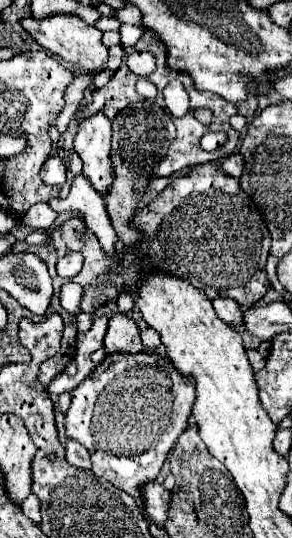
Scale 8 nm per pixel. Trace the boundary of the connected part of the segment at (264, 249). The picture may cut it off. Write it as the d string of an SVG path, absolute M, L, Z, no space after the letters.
M215 163L197 165L179 175L151 201L151 205L147 205L133 217L133 223L143 235L139 247L119 245L115 255L109 255L101 249L97 235L87 229L81 215L75 215L61 223L57 229L53 229L49 233L47 245L27 245L25 241L19 241L17 249L21 249L22 245L20 252L37 254L47 265L55 287L53 313L59 313L65 323L61 351L41 363L41 369L37 373L37 379L43 387L47 387L53 377L61 375L67 363L75 357L73 353L77 317L73 313L67 313L59 305L59 291L65 285L65 279L55 273L57 259L71 251L81 251L85 257L81 273L71 279L73 283L83 285L83 299L105 299L105 295L107 299L117 299L121 293L135 295L139 291L139 283L143 281L143 275L153 271L169 273L183 281L189 281L193 287L201 289L211 301L217 297L235 299L239 307L255 305L271 289L265 271L271 247L271 233L267 229L267 223L263 221L255 203L243 193L239 181L225 175Z

